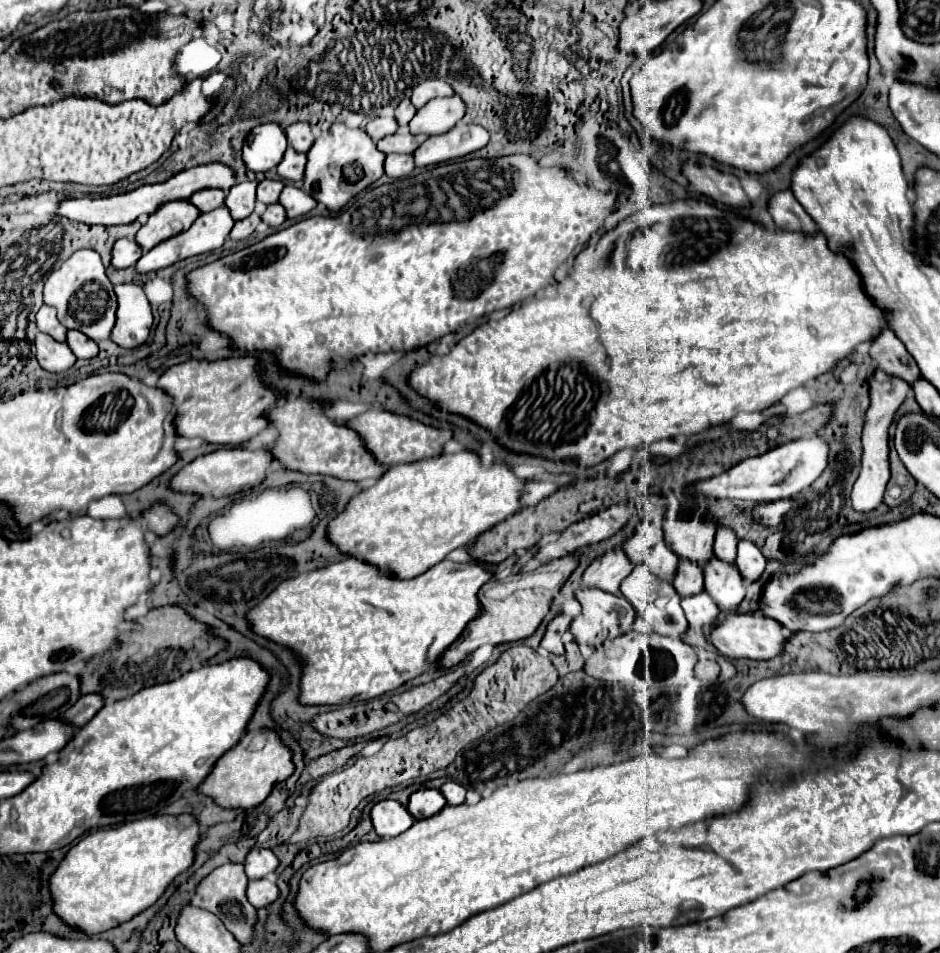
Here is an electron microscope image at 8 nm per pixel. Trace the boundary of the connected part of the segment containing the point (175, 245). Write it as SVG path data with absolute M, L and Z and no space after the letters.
M219 207L215 211L209 211L209 213L201 213L195 223L185 231L185 233L179 233L175 237L169 237L167 241L161 241L159 245L155 245L151 251L147 251L139 261L137 261L137 271L139 273L151 273L151 271L157 271L157 269L163 269L163 267L169 267L173 265L175 261L181 261L181 259L187 259L187 257L193 257L193 255L201 255L201 253L207 253L207 251L213 251L213 249L219 249L231 227L233 227L233 217L229 213L227 207Z

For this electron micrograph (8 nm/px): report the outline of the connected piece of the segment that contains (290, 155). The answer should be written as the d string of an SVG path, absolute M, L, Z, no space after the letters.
M287 147L285 155L283 155L283 161L277 165L277 173L281 175L281 179L297 183L297 181L303 179L305 163L307 163L305 153L297 153L297 151L293 151L293 147Z

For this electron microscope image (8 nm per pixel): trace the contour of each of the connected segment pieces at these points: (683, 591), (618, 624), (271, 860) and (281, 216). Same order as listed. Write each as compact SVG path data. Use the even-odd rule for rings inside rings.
M679 559L679 565L673 577L673 587L683 597L699 593L703 589L703 567L689 559Z
M577 589L575 597L581 603L581 613L571 621L569 631L573 633L577 643L587 643L591 647L597 647L605 639L613 639L617 635L631 631L633 619L635 619L635 609L625 597L613 595L613 593L607 593L601 589Z
M253 847L245 859L245 873L249 879L261 879L273 873L279 865L279 859L273 855L271 849Z
M275 203L275 205L267 205L267 209L265 209L265 213L263 213L261 219L263 219L269 227L279 227L279 225L287 219L287 215L285 215L283 205Z

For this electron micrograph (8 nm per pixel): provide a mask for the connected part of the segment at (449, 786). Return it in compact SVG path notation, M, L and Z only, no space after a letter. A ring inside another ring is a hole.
M447 781L439 791L443 793L449 805L461 805L465 801L465 787L455 781Z

